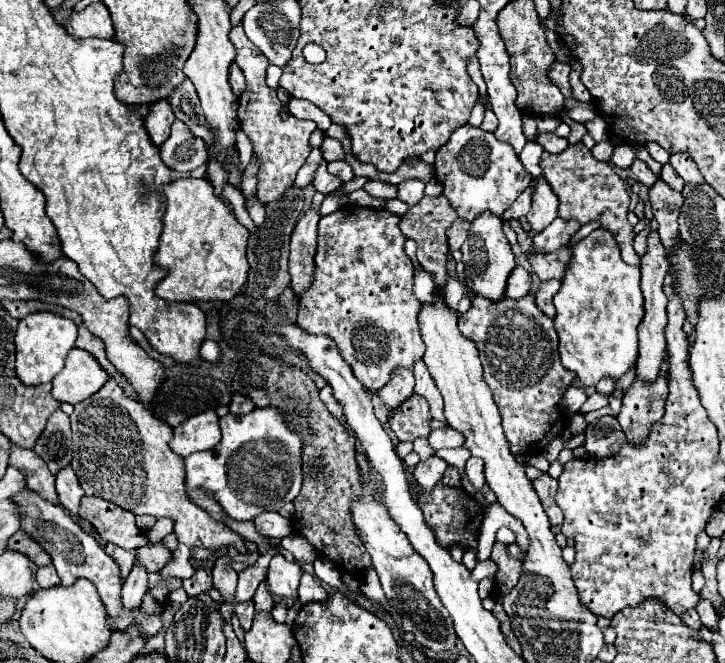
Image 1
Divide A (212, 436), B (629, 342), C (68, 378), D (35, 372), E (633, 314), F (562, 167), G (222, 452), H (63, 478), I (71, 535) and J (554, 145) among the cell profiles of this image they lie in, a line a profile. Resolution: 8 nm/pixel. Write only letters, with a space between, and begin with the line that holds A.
A
B E
C
D
F
G
H
I
J

